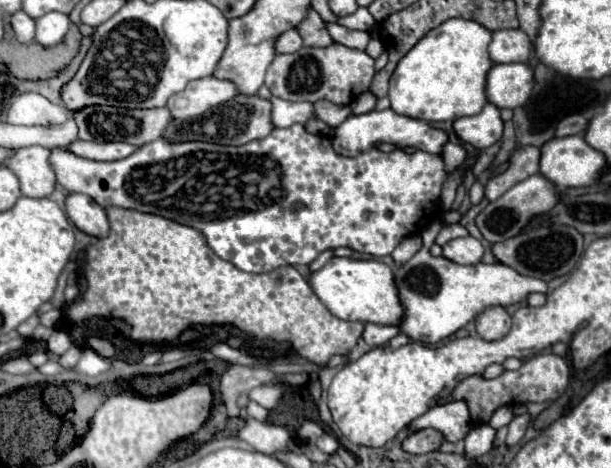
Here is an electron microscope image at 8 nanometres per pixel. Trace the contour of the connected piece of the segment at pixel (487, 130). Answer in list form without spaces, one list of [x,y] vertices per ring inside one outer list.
[[[487,103],[479,115],[455,119],[453,129],[461,141],[473,145],[475,149],[487,149],[499,141],[503,121],[499,117],[499,109],[493,103]]]

